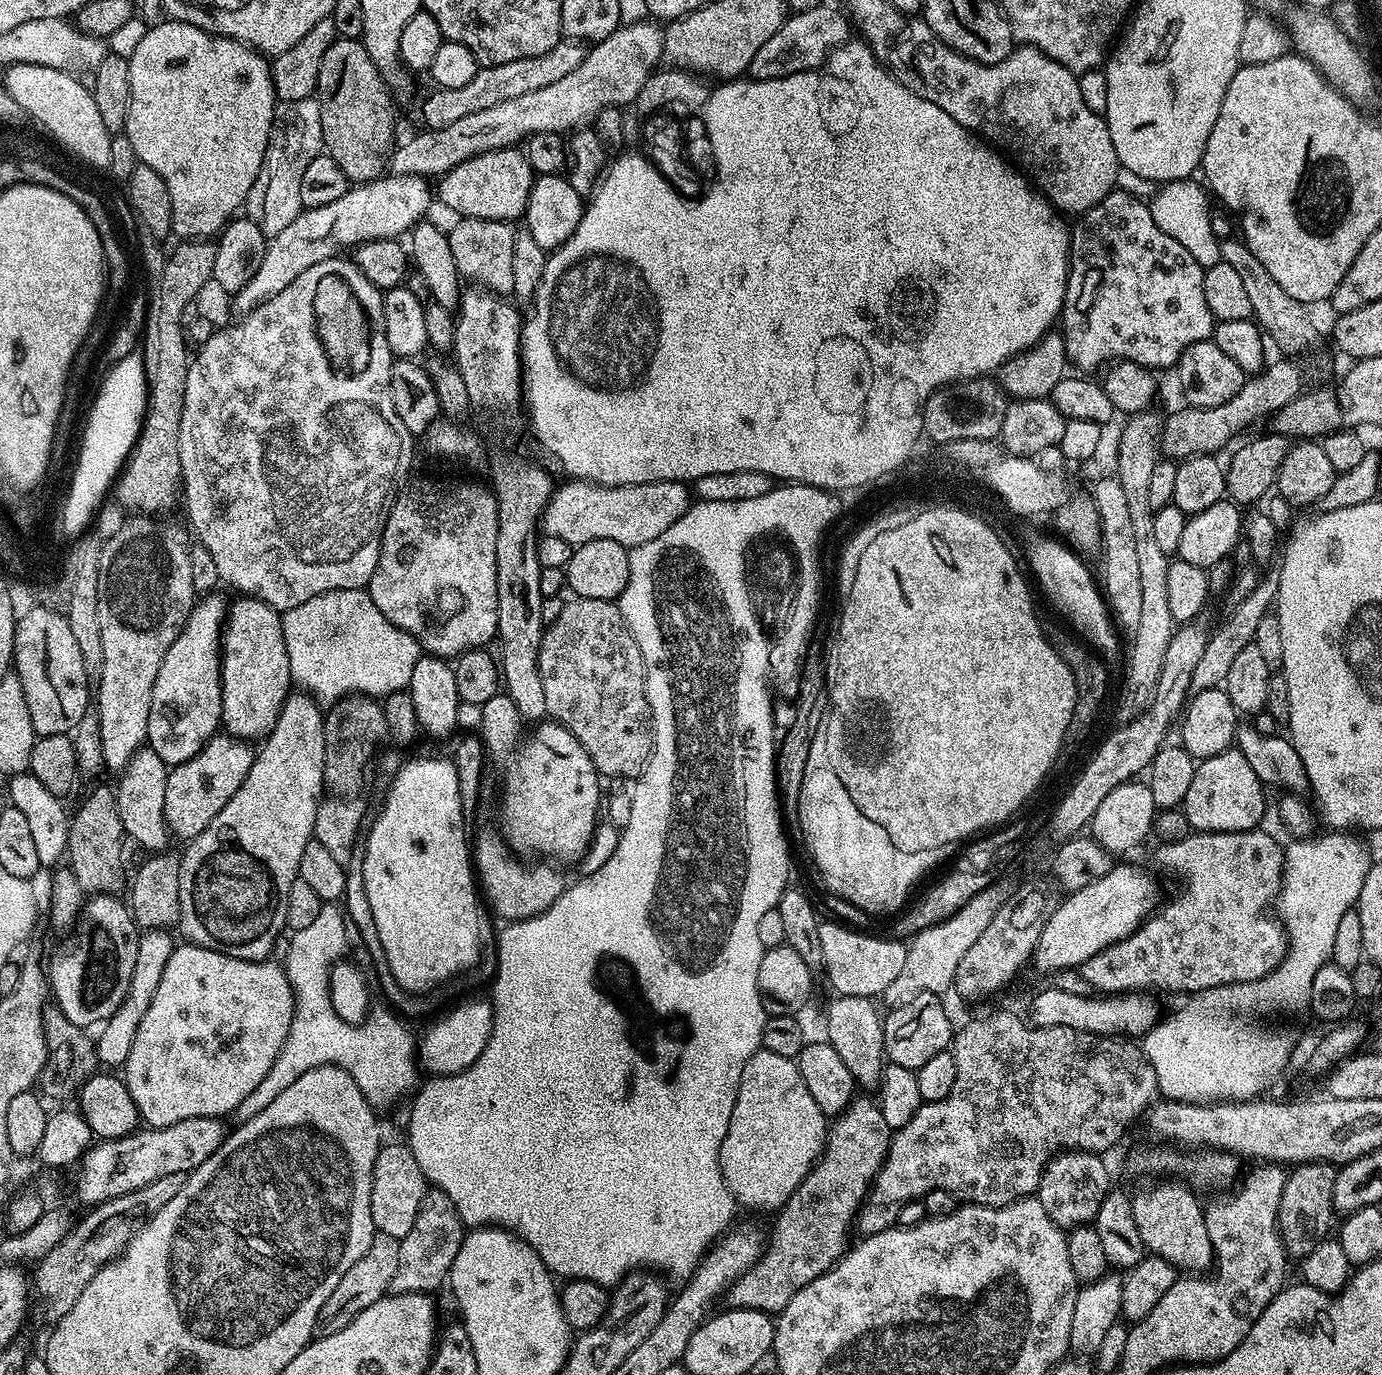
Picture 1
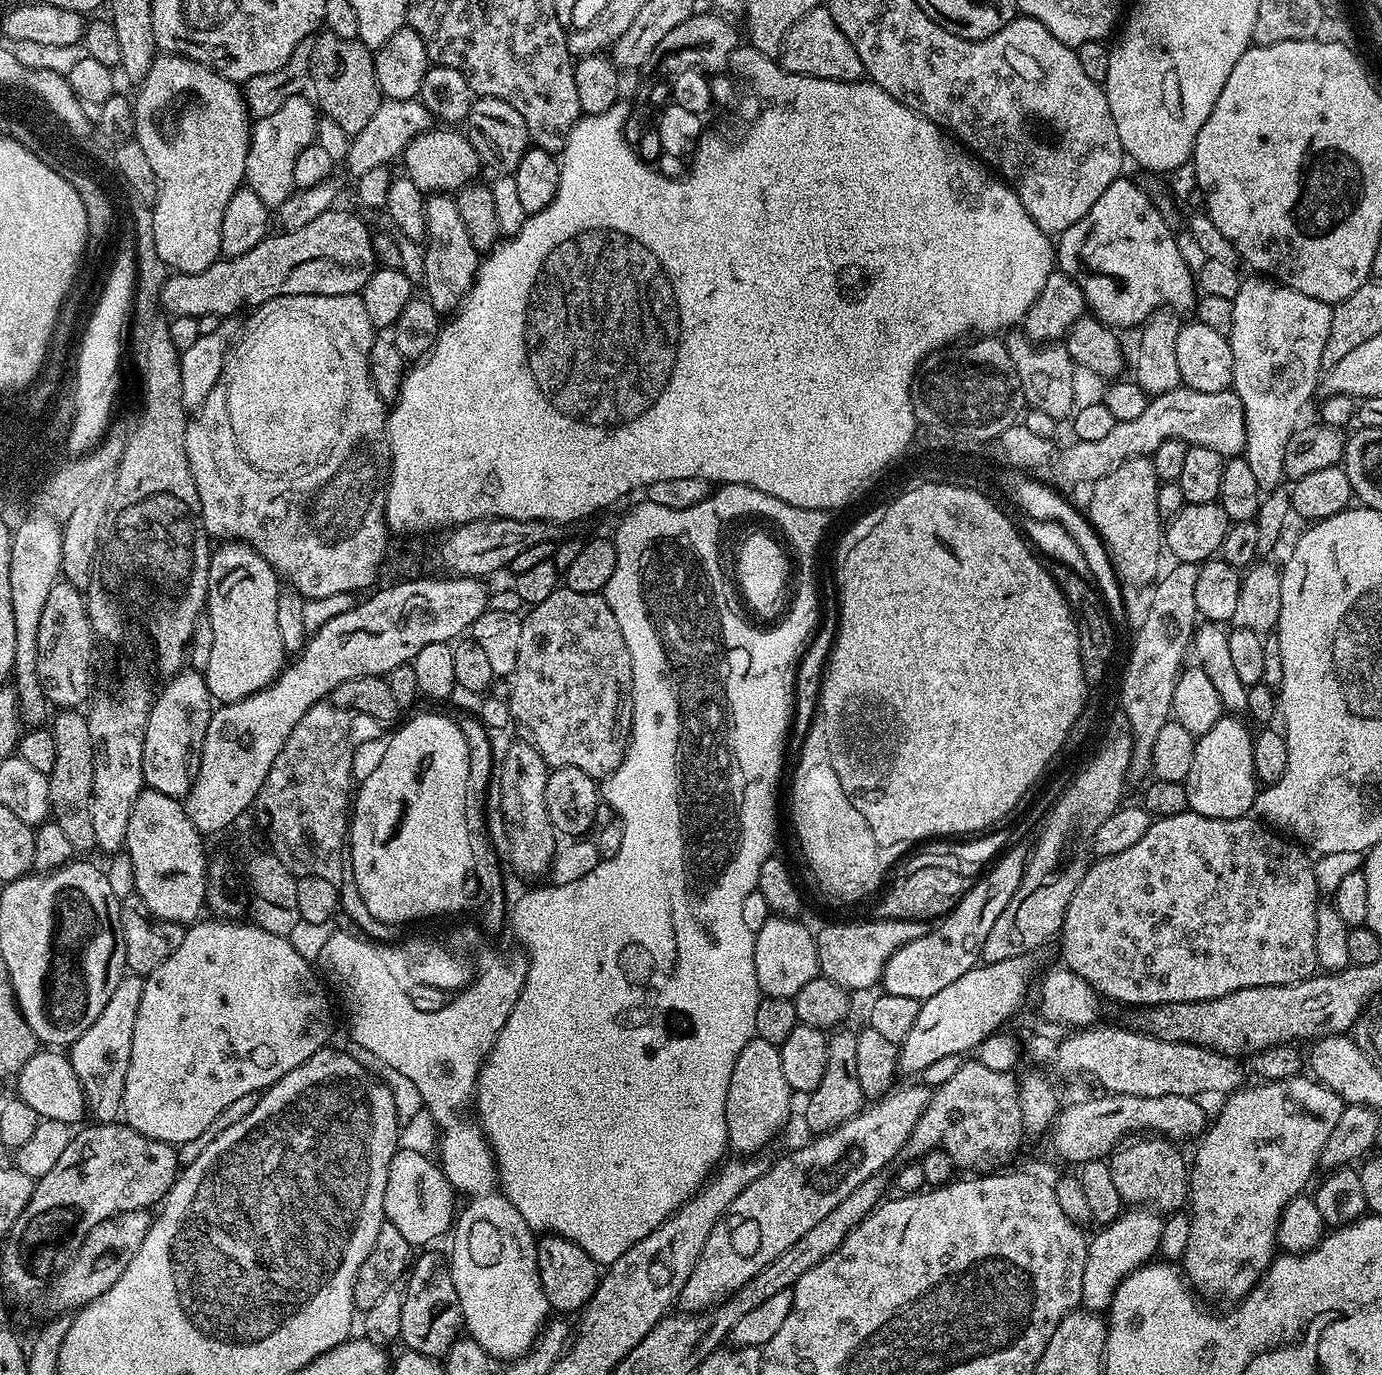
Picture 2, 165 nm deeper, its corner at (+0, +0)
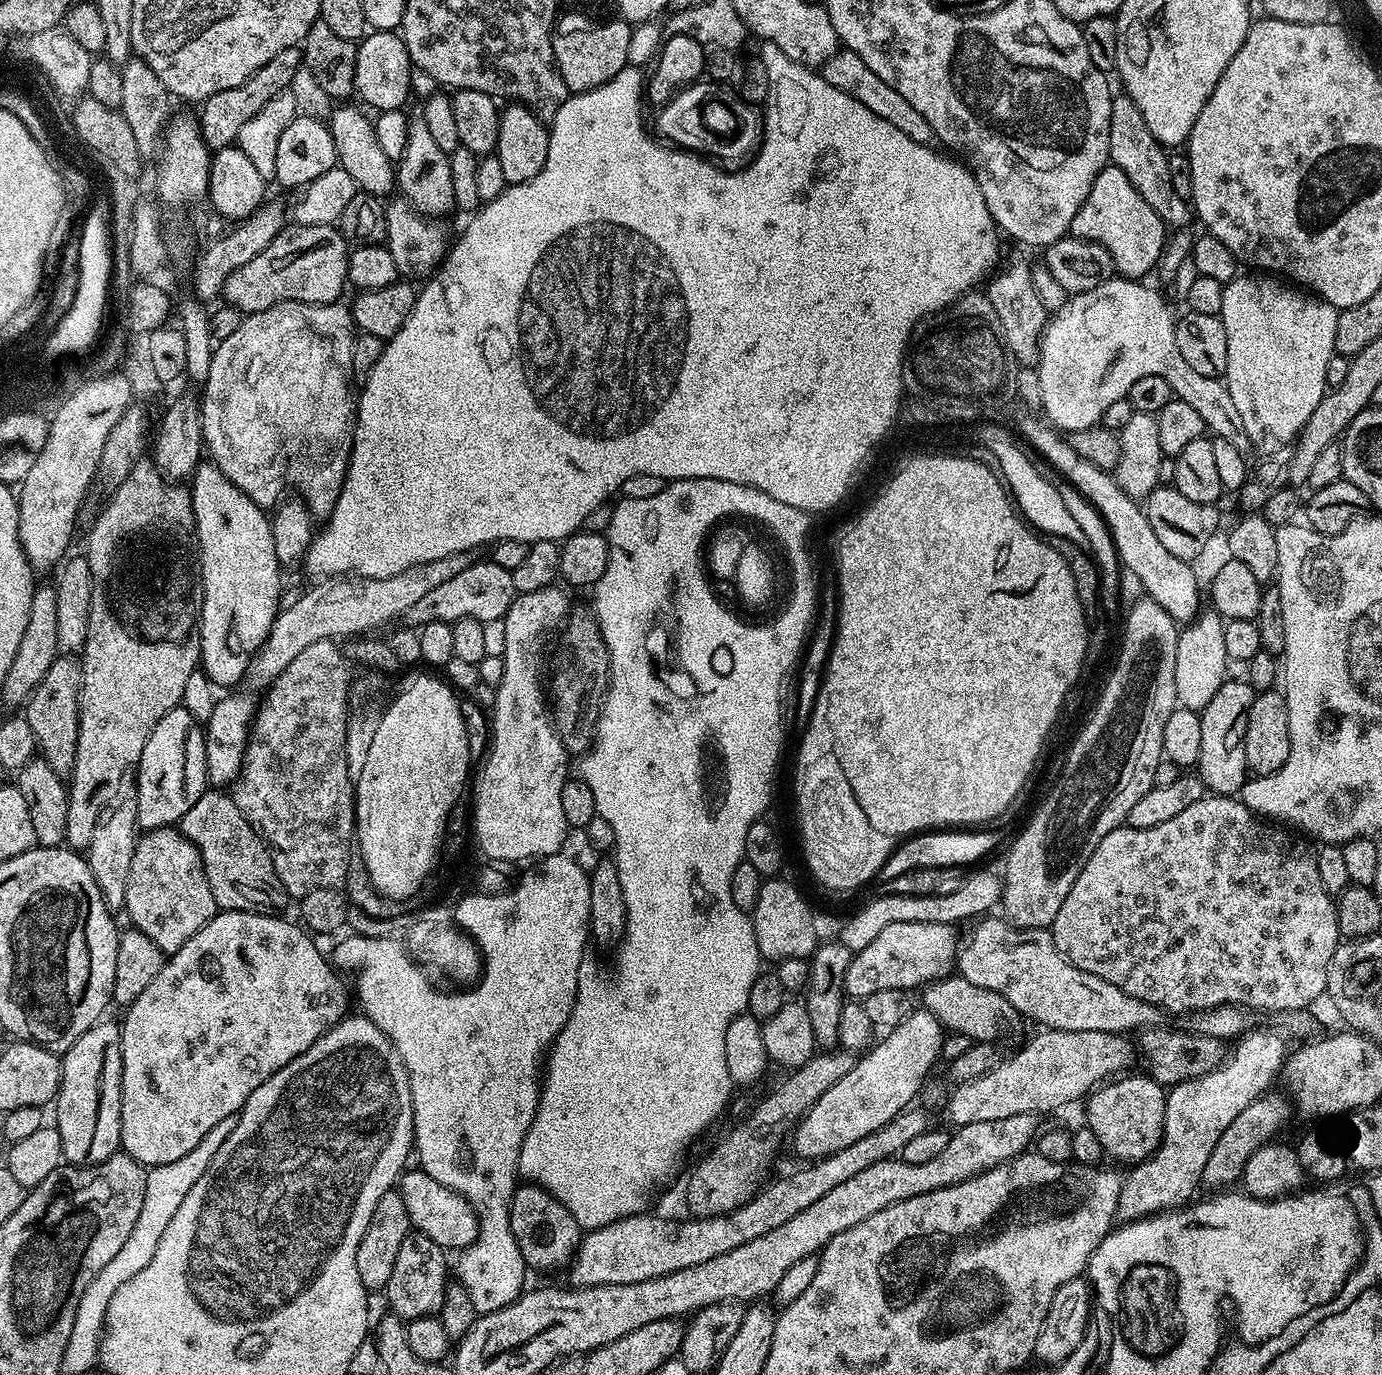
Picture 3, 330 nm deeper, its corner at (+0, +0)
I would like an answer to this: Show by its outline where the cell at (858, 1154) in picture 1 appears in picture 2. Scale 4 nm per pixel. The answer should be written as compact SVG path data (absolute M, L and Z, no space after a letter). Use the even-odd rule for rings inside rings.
M840 1026L828 1036L826 1050L826 1074L812 1092L807 1093L808 1105L804 1108L804 1120L812 1134L834 1130L842 1122L854 1118L865 1107L866 1097L858 1082L858 1046L856 1032Z

